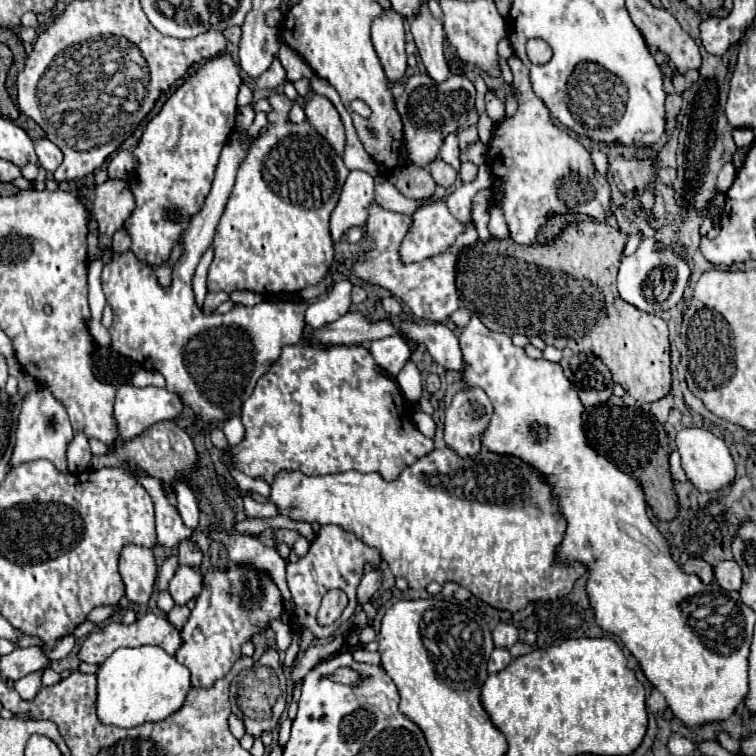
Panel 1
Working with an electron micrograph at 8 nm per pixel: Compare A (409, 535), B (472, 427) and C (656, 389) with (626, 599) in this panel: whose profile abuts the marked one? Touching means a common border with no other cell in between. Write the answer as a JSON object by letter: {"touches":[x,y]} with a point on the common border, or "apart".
{"A":{"touches":[552,497]},"B":{"touches":[491,406]},"C":{"touches":[494,330]}}

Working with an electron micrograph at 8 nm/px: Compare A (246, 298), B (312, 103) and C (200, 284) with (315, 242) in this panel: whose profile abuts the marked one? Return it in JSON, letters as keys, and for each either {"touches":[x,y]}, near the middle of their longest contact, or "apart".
{"A":{"touches":[250,291]},"B":{"touches":[326,141]},"C":{"touches":[208,269]}}

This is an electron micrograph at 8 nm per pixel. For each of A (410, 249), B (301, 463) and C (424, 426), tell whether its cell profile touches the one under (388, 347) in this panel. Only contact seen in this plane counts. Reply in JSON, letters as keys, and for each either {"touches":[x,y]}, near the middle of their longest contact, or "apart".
{"A":"apart","B":{"touches":[379,365]},"C":"apart"}

